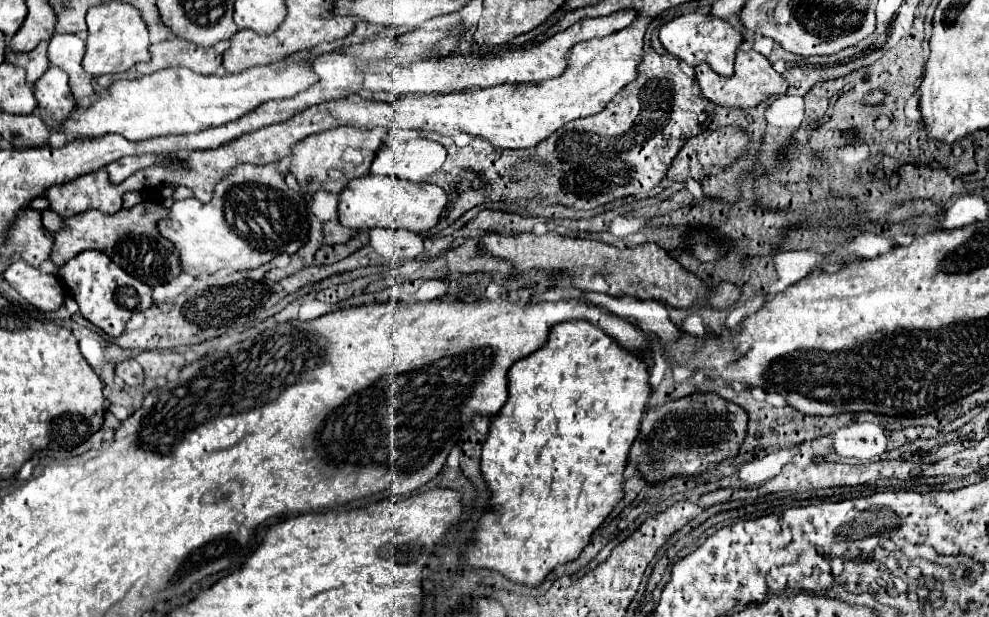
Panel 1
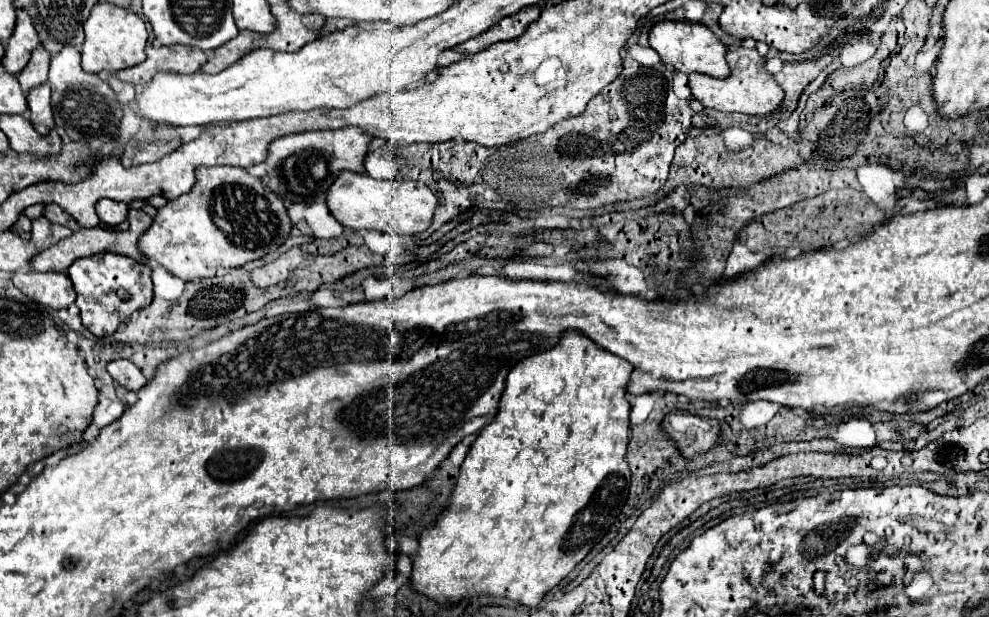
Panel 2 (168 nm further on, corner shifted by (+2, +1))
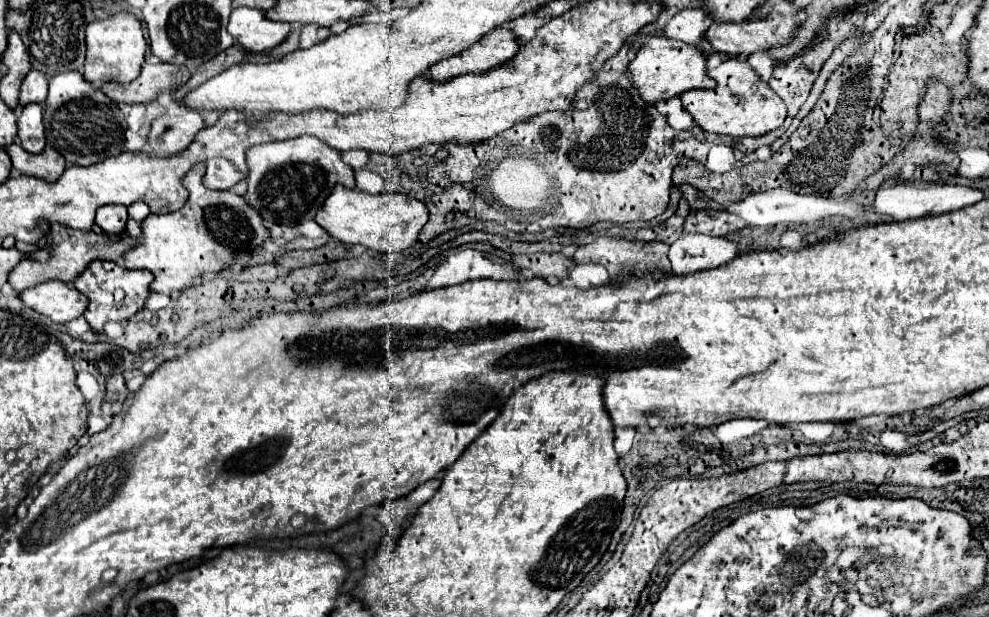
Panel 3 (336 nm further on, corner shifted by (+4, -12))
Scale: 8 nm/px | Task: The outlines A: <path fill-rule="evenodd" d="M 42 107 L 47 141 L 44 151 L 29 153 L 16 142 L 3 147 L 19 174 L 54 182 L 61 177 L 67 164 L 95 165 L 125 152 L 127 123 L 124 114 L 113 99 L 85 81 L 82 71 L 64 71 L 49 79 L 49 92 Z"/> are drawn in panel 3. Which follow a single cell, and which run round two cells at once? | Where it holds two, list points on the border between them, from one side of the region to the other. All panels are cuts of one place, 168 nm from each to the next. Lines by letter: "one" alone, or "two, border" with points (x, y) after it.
A: two, border (47, 146), (53, 146), (64, 157), (66, 164)

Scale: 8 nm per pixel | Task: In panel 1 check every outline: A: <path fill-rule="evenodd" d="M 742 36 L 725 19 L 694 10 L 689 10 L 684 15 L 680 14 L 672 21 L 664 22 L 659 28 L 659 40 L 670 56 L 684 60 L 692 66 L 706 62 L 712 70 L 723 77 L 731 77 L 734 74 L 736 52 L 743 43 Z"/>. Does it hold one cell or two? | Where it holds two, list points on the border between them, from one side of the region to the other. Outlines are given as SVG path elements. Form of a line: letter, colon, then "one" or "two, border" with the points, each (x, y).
A: one

